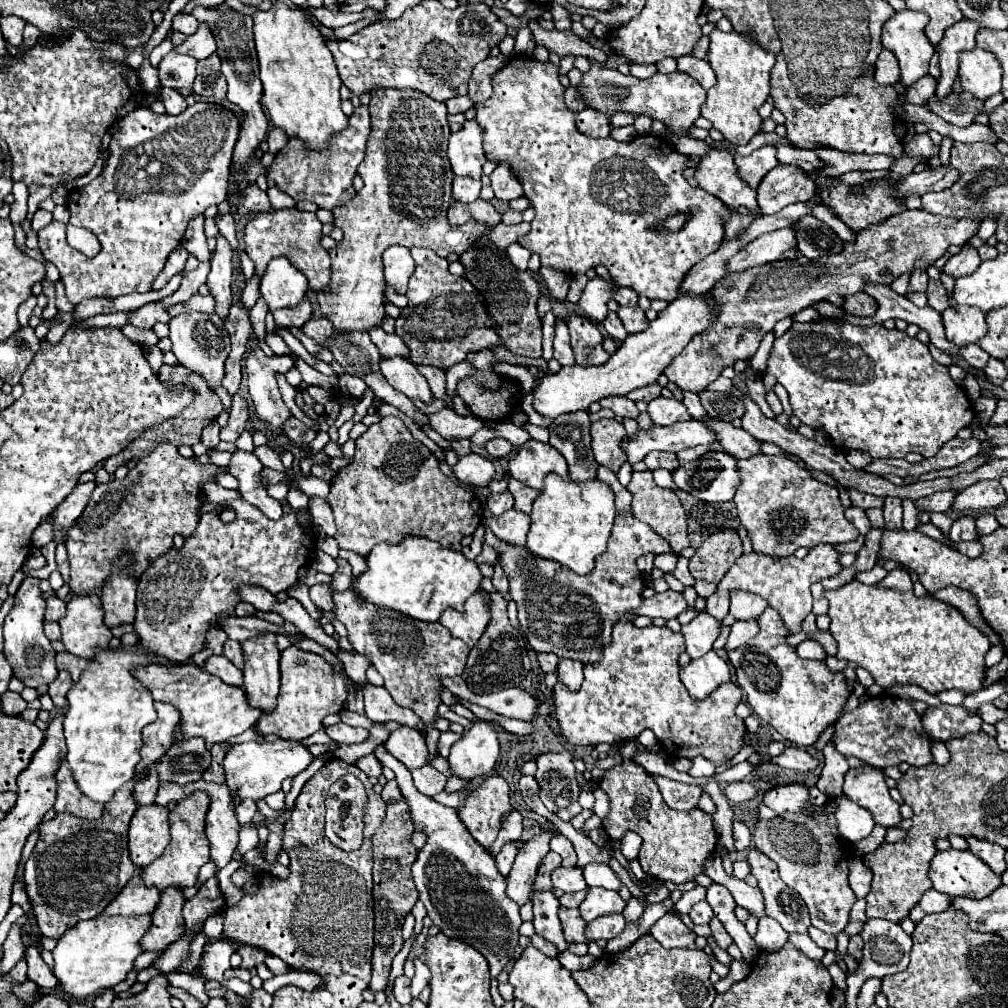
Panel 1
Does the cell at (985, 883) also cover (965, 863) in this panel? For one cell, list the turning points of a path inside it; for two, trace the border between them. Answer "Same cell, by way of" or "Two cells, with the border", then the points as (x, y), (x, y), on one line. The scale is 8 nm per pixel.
Same cell, by way of (979, 870)

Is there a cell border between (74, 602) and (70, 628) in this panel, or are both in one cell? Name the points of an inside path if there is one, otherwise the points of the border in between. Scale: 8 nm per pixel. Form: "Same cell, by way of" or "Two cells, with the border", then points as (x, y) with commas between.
Same cell, by way of (71, 615)

